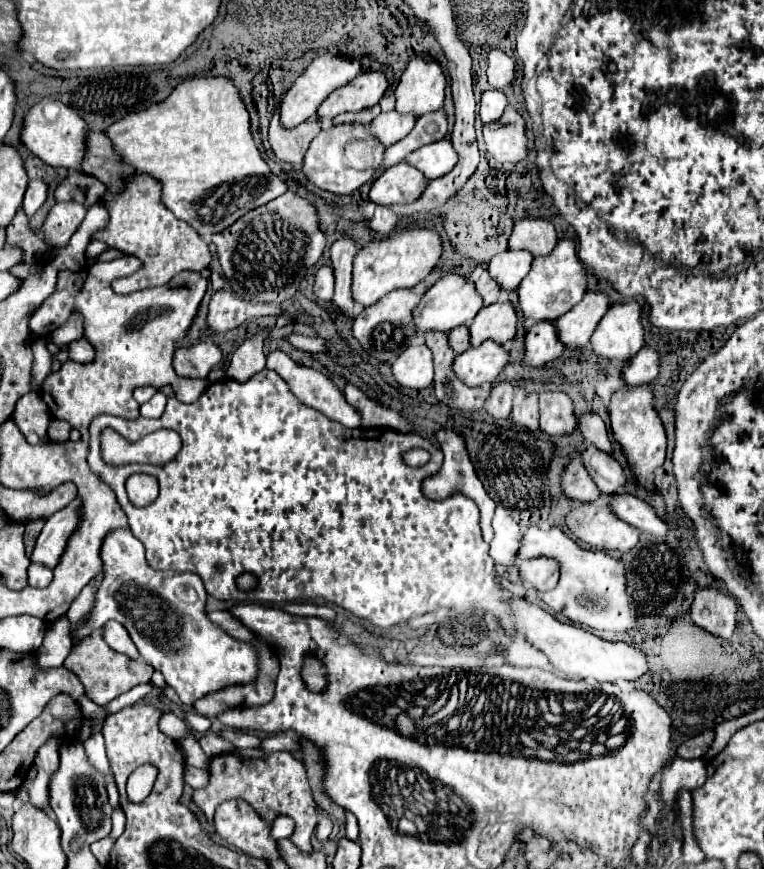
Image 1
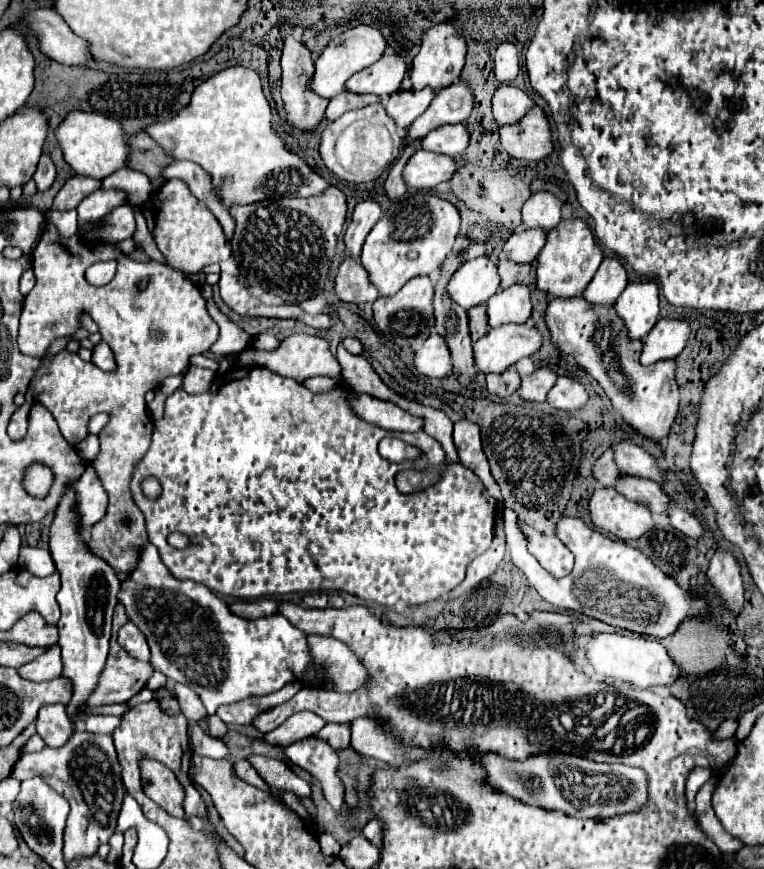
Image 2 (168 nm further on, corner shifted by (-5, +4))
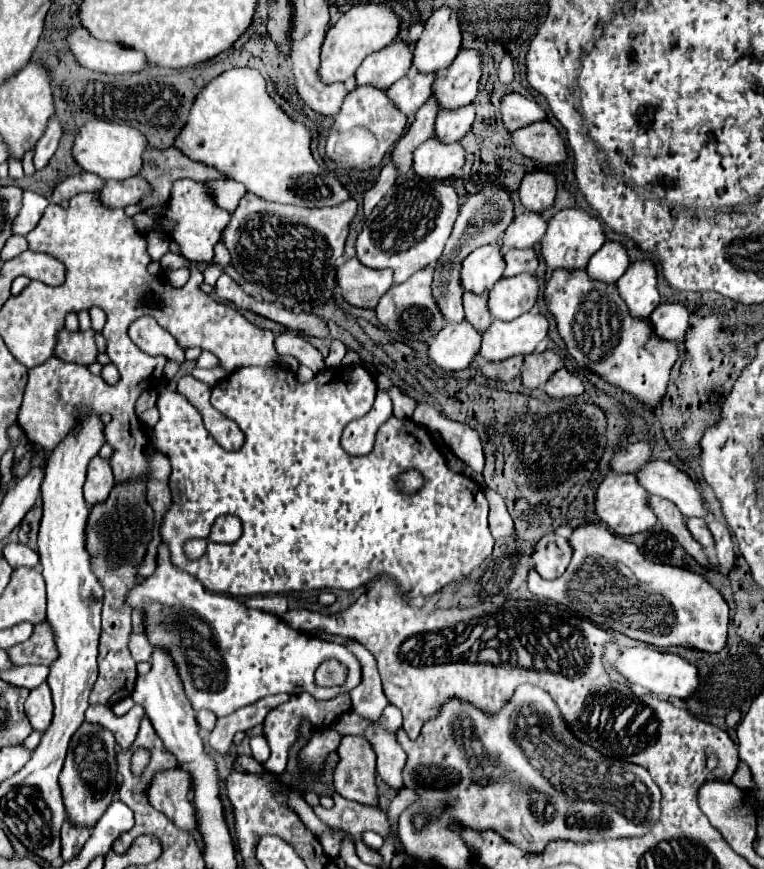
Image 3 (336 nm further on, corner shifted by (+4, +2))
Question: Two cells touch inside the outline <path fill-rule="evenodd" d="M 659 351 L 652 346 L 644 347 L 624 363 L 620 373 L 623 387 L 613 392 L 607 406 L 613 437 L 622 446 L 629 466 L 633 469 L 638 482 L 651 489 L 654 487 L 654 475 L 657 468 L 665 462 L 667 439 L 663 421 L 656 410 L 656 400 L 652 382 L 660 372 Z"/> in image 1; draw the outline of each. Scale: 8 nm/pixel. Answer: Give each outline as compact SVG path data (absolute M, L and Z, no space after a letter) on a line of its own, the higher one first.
M644 345L633 358L624 363L620 375L628 386L652 383L660 372L660 364L659 351L652 346Z
M623 381L623 387L613 392L611 402L607 406L609 422L613 437L622 446L629 466L633 469L638 482L651 489L654 487L654 475L657 468L665 462L667 439L663 421L656 410L656 400L652 383L639 386L628 386Z

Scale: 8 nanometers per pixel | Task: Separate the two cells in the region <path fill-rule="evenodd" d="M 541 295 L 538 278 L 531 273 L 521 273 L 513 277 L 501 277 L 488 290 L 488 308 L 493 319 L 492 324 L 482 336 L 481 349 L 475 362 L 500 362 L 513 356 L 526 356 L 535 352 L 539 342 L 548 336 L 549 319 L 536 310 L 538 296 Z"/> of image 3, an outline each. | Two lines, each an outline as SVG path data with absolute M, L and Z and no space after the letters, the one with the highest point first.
M531 273L501 277L488 290L488 308L492 318L511 321L537 308L541 295L538 278Z
M538 310L529 311L519 318L511 321L493 319L492 324L485 330L482 336L481 349L477 353L475 362L485 363L489 361L500 362L513 356L526 356L535 352L539 342L548 336L549 319Z

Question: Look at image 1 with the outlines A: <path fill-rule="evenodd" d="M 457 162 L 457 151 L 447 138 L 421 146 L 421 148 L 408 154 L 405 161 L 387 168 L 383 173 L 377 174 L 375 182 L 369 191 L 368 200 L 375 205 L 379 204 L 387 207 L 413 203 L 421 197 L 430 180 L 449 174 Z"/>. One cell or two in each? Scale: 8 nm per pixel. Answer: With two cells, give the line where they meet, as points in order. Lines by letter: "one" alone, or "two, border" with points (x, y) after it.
A: two, border (403, 161), (407, 161), (416, 167), (429, 180)

